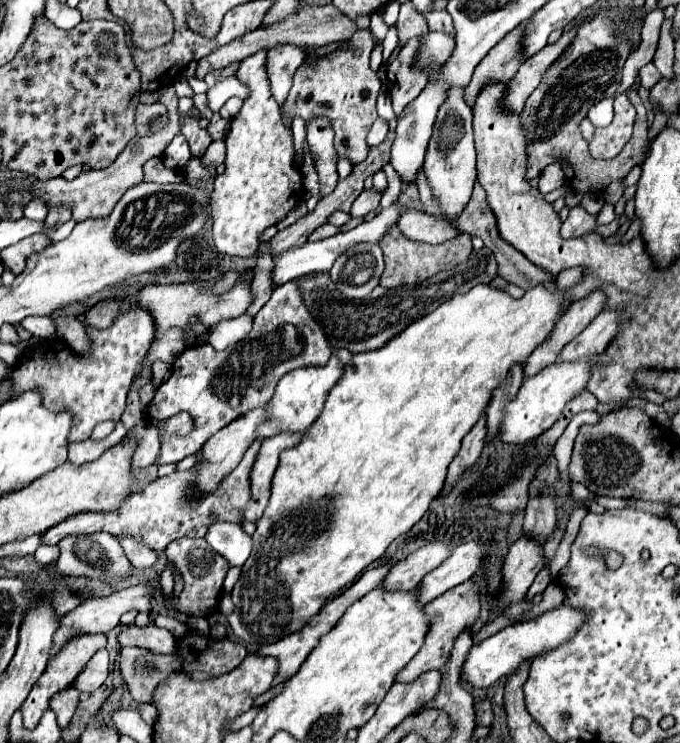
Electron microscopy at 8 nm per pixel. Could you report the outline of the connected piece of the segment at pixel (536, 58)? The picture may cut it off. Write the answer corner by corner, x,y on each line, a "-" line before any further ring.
577,23
575,27
565,31
557,43
545,45
539,53
535,53
533,57
529,57
529,61
525,61
521,65
517,75
509,81
509,93
505,95
505,105
509,109
513,109
515,113
521,113
527,97
537,89
537,85
541,83
541,77
545,75
549,65
553,65
553,61
569,47
569,41
577,35
577,29
581,25
583,23

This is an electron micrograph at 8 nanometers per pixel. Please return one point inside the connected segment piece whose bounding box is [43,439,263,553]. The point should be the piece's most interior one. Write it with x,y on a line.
171,507

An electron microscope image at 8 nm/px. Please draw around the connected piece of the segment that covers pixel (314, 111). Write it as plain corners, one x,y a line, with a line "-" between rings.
357,29
347,41
343,41
343,47
337,49
337,53
331,53
329,57
321,57
317,61
317,69
309,69
309,53
313,53
315,47
307,47
305,61
297,69
293,77
293,87
289,91
289,97
281,105
281,111
289,117
301,117
303,121
311,121
315,117
327,117
333,131
335,131
335,149
341,159
349,159
351,165
357,165
365,161
369,153
367,145
367,133
371,125
377,119
375,111
375,99
379,95
381,81
375,71
369,67
369,55
373,49
373,35
369,29

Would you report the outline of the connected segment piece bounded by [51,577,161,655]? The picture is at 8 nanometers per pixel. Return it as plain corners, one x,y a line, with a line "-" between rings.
153,577
153,579
145,579
145,581
137,583
137,585
131,585
131,587
127,587
127,589
115,591
115,593
111,593
109,597
89,599
89,601
81,603
79,607
75,607
73,611
69,611
67,615
61,617
61,627
57,629
57,633
55,633
55,637
53,637
51,655
55,655
55,653
63,647
63,643
65,643
67,639
71,639
73,635
77,635
77,633
107,633
107,631
115,629
119,617
121,617
123,613
131,611
131,609
135,609
135,611
139,611
139,613
151,613
153,603
155,603
155,595
157,595
159,591
161,591
161,583
159,583
157,577

